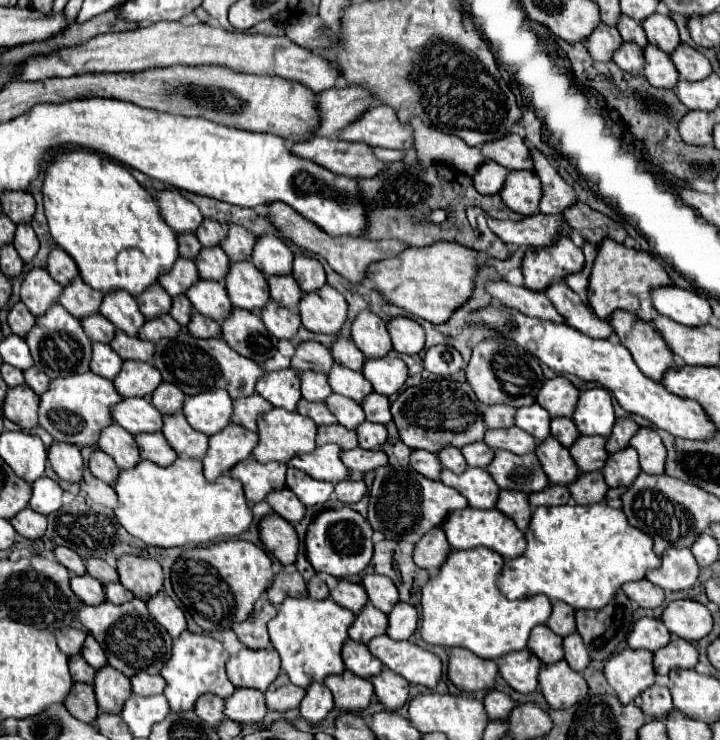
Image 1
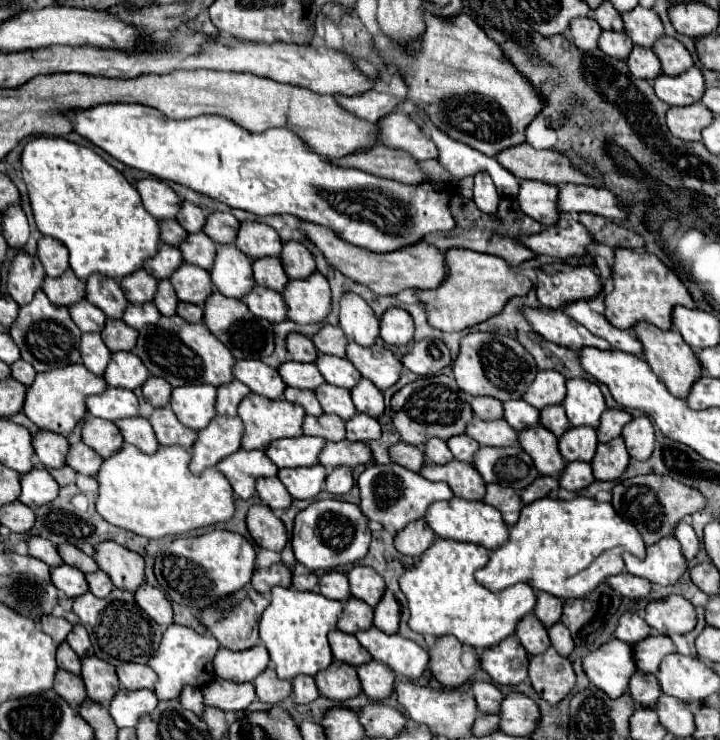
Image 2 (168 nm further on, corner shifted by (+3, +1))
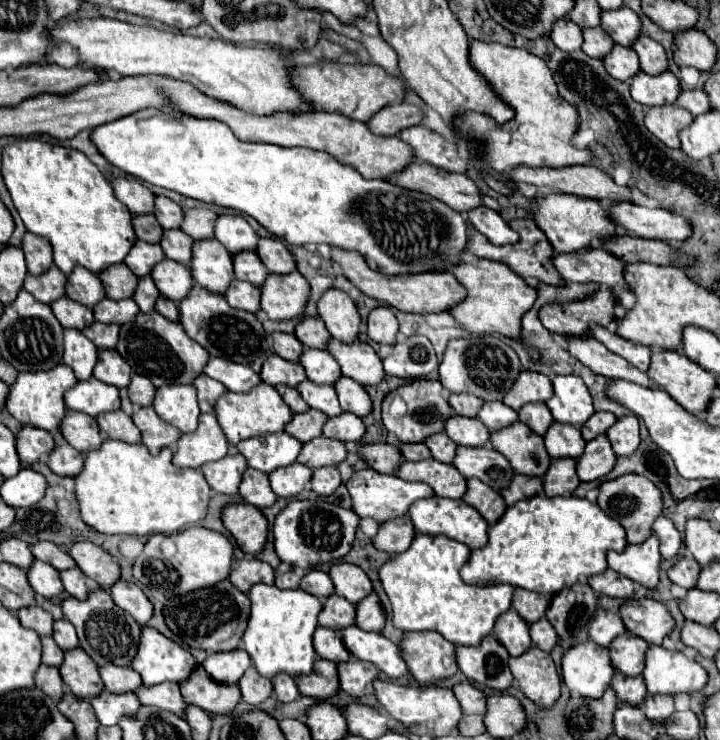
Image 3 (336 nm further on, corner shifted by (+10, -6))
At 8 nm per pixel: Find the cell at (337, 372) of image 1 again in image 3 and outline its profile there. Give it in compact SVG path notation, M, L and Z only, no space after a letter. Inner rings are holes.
M304 348L300 356L300 364L304 366L308 380L316 384L334 384L342 376L338 362L330 356L328 350Z

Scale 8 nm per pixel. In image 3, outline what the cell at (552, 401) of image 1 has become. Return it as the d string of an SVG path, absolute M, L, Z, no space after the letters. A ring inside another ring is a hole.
M522 372L502 402L512 410L520 410L528 402L548 402L550 398L552 382L548 376L538 372Z

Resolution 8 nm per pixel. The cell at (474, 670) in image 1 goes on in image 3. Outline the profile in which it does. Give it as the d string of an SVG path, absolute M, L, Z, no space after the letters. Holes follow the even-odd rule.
M404 632L400 650L418 684L436 684L459 670L455 645L438 632Z

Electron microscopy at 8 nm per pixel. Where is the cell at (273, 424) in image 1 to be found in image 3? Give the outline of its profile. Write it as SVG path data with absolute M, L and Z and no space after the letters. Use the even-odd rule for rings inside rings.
M262 382L258 384L258 388L254 388L254 392L226 392L226 396L222 396L222 400L218 400L216 404L216 418L228 442L236 446L240 440L260 436L266 432L284 430L284 424L290 422L292 412L290 408L286 408L286 402L276 392L276 388Z

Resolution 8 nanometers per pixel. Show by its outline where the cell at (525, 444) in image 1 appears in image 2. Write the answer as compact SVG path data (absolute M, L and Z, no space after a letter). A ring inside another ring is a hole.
M473 417L467 425L467 435L479 441L479 445L491 445L491 447L513 447L517 445L517 431L509 427L507 421L481 421L479 417Z

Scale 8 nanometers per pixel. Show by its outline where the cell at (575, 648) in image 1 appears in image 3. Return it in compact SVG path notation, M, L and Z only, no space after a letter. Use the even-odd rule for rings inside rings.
M546 618L530 624L530 638L532 638L532 644L544 652L550 652L556 644L556 632Z

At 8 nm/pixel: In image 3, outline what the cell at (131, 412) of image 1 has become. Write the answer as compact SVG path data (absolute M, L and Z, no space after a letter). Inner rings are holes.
M84 380L76 382L74 388L66 390L64 398L66 408L86 412L90 416L98 416L100 412L110 412L120 408L120 398L118 398L118 388L110 384L102 384L100 380Z

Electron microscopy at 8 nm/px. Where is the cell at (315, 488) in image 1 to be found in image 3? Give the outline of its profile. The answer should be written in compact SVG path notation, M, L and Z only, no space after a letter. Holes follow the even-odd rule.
M290 464L290 468L276 468L268 474L268 478L276 496L294 498L298 492L304 490L306 482L310 482L312 470L304 464Z

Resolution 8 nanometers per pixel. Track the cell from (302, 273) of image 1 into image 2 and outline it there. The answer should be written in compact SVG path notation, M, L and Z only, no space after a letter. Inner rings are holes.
M297 241L283 243L281 263L283 263L283 269L289 275L289 279L303 279L317 271L313 255L309 253L309 249L305 245L301 245Z

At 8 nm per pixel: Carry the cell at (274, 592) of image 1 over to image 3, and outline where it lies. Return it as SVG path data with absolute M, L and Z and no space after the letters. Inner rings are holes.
M234 560L232 564L232 572L228 576L228 580L244 594L248 594L252 584L264 582L264 584L274 584L274 570L270 564L262 562L262 560Z

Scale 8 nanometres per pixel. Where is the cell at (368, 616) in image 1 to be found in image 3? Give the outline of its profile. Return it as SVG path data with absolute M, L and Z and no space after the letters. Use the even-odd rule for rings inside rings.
M330 594L322 602L322 612L318 614L318 624L332 628L332 630L342 630L342 628L354 624L354 614L356 614L354 604L346 602L338 594Z

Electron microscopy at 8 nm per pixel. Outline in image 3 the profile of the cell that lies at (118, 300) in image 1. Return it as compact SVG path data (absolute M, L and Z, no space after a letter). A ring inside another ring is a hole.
M74 268L74 272L66 276L66 296L88 308L94 308L94 304L106 298L106 292L94 272L86 272L86 268Z

